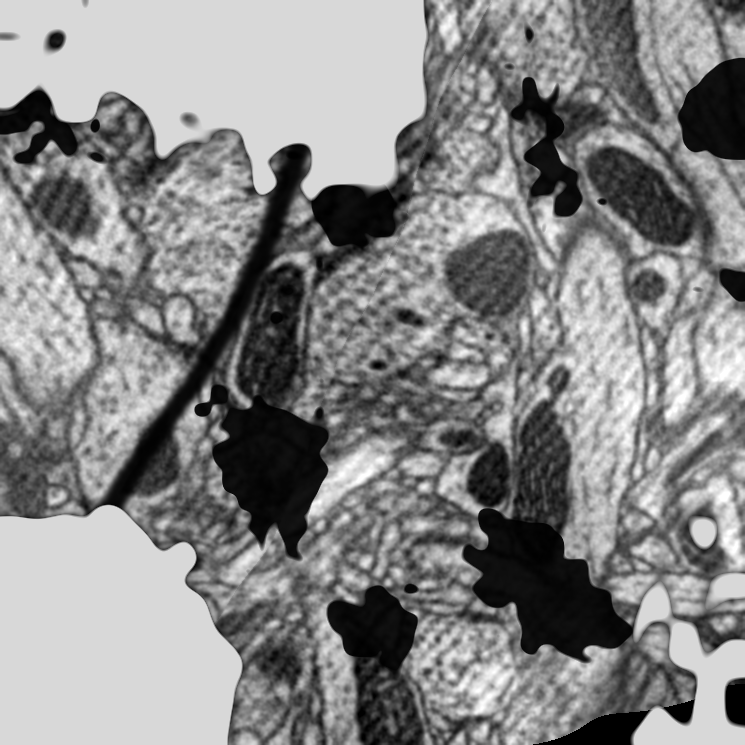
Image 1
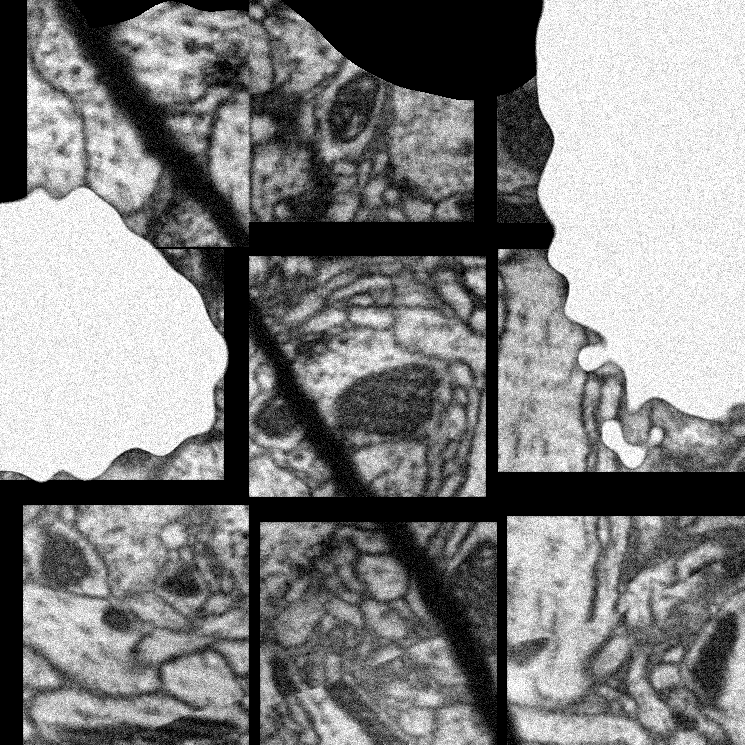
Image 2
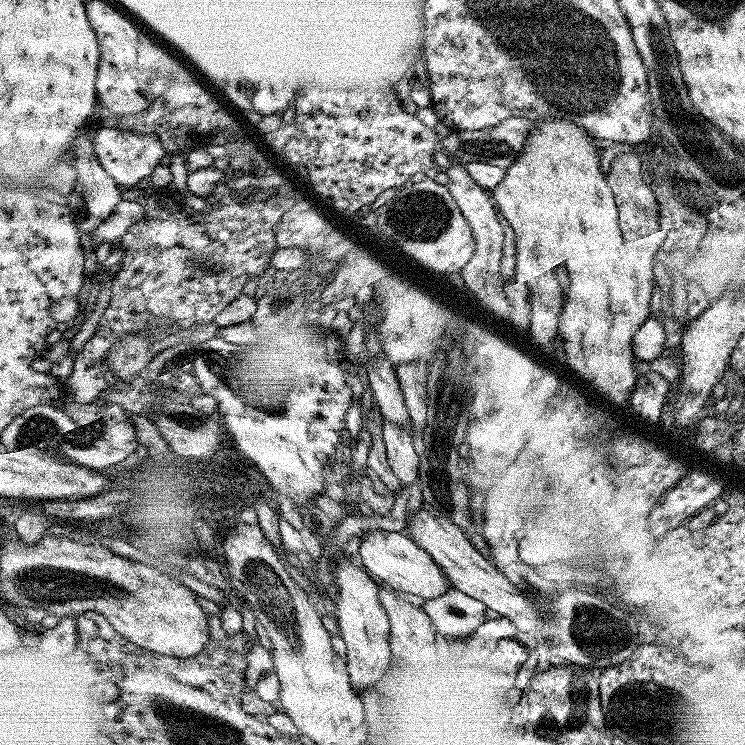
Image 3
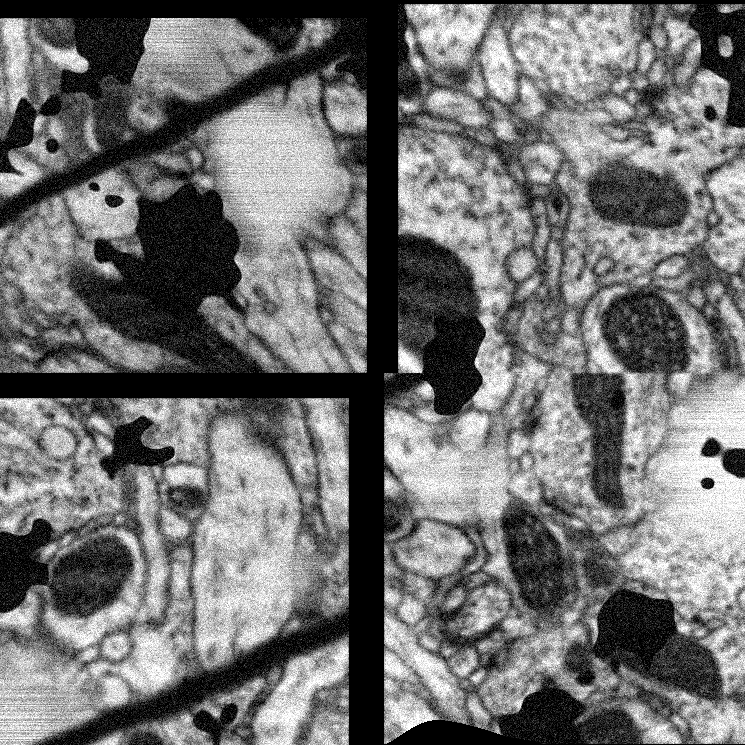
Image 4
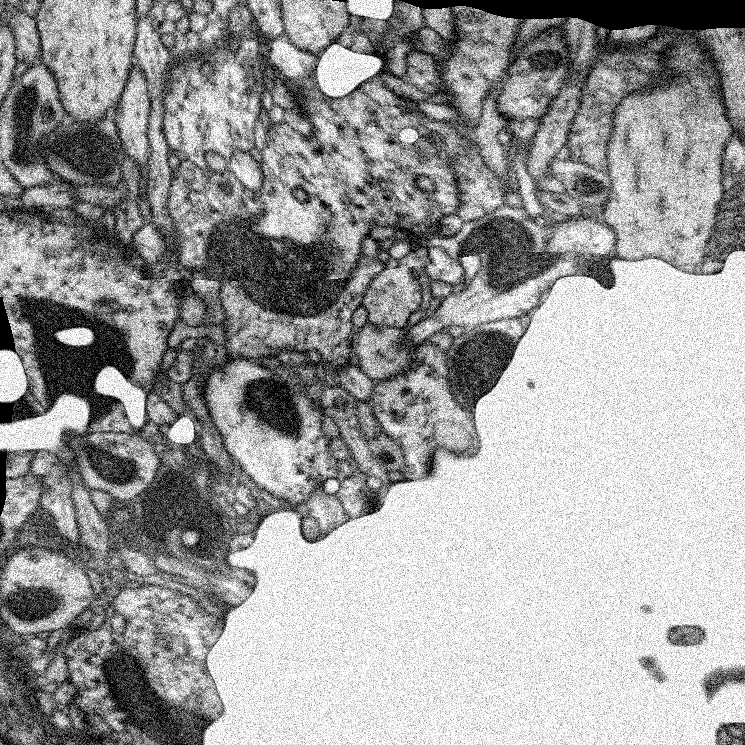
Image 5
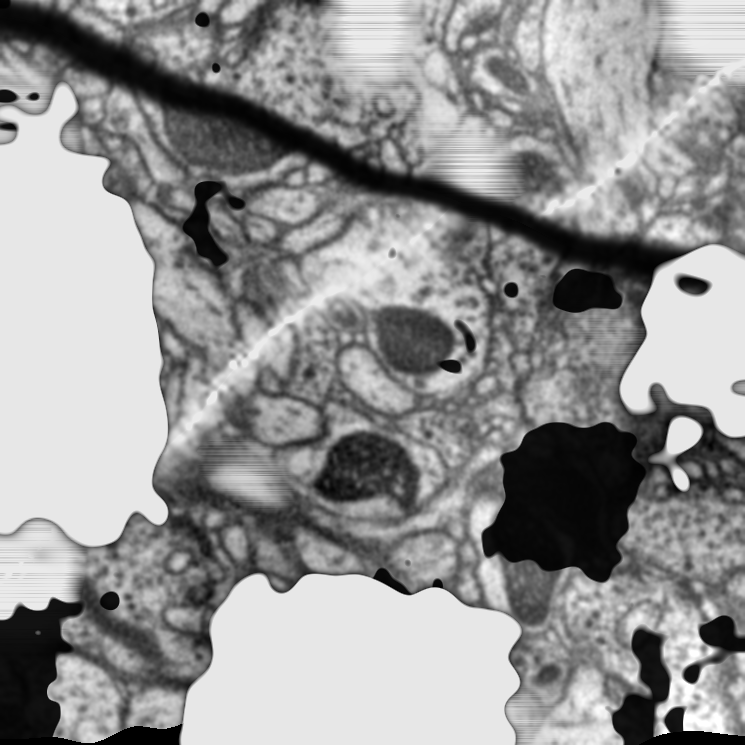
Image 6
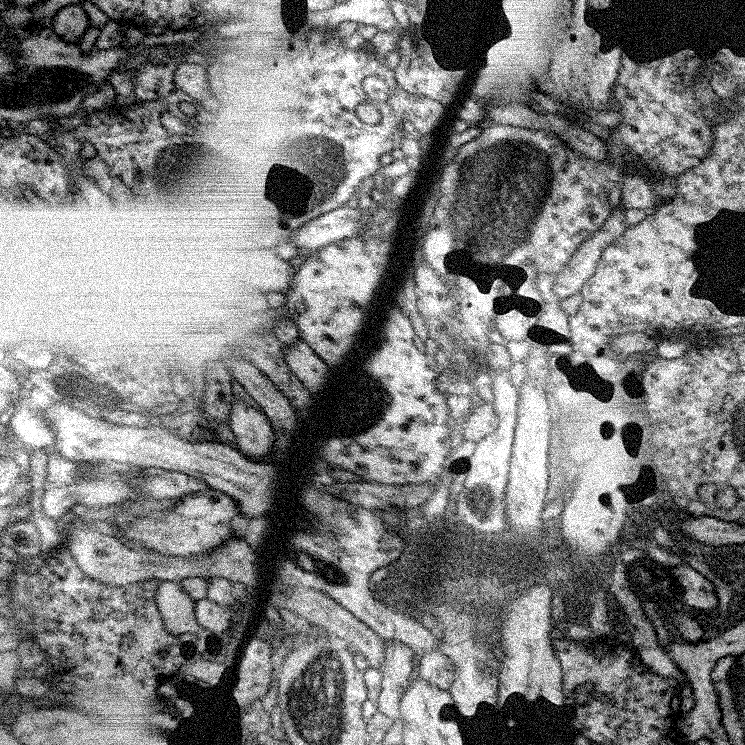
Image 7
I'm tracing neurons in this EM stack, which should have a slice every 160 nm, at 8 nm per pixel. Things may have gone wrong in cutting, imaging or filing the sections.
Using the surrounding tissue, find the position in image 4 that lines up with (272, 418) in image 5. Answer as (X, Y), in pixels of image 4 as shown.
(639, 337)

